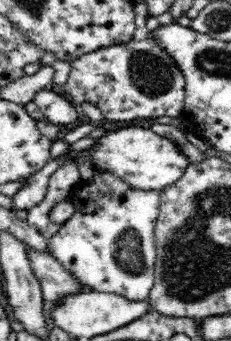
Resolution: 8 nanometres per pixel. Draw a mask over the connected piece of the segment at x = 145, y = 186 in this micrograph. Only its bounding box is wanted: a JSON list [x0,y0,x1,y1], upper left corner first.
[92,125,190,191]

